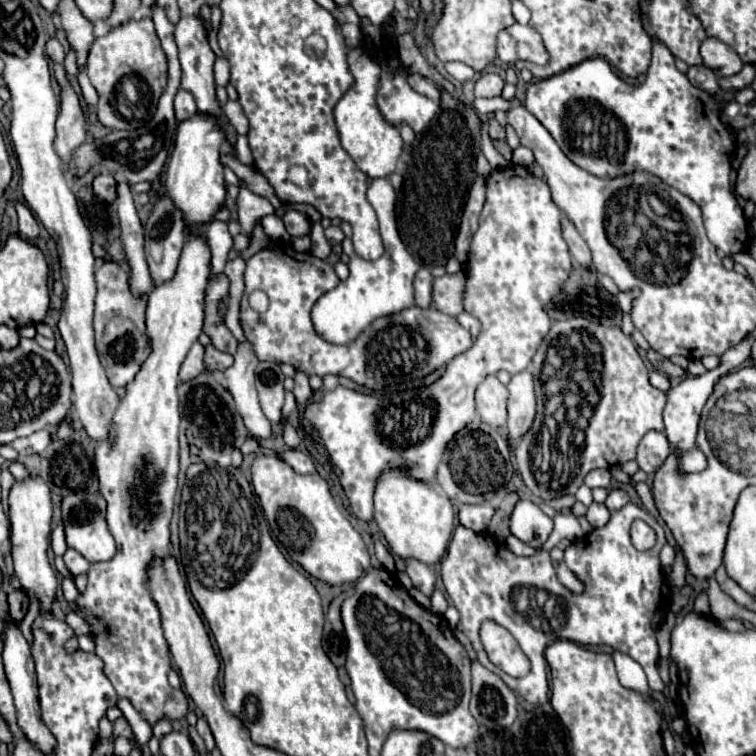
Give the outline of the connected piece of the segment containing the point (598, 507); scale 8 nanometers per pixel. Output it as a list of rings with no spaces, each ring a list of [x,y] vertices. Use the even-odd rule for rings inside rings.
[[[593,502],[591,506],[589,506],[589,510],[587,510],[587,514],[585,514],[585,518],[589,520],[589,524],[593,526],[593,528],[601,528],[601,526],[605,526],[607,524],[607,520],[609,520],[609,510],[605,508],[605,504],[597,504],[597,502]]]

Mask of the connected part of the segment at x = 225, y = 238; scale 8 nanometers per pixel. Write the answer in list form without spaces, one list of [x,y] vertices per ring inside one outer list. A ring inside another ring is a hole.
[[[213,220],[207,226],[205,236],[209,240],[211,256],[213,256],[213,260],[211,260],[211,278],[217,278],[219,274],[223,274],[223,268],[227,264],[227,252],[233,246],[233,238],[227,230],[227,222],[219,222],[219,220]]]

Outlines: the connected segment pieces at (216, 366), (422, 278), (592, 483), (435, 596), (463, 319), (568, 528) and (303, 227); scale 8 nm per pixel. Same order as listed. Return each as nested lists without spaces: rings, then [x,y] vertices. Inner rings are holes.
[[[213,346],[205,348],[205,368],[209,372],[223,372],[233,364],[233,356],[215,350]]]
[[[419,268],[413,280],[413,288],[415,288],[415,304],[421,308],[431,306],[431,282],[433,282],[431,272],[427,268]]]
[[[591,470],[585,476],[585,484],[589,488],[609,488],[609,484],[611,484],[611,472],[609,470]]]
[[[435,590],[429,598],[431,598],[431,608],[433,608],[433,612],[443,615],[449,606],[444,594],[439,590]]]
[[[463,312],[463,314],[459,314],[459,316],[457,316],[457,320],[459,320],[459,324],[461,324],[463,328],[467,328],[467,330],[473,334],[473,338],[477,336],[477,332],[479,332],[481,324],[479,324],[479,320],[477,320],[475,316],[471,316],[471,314]]]
[[[557,514],[553,518],[553,522],[555,522],[555,528],[553,528],[549,540],[541,546],[543,550],[555,548],[563,538],[567,538],[567,540],[579,540],[579,538],[585,536],[583,530],[581,530],[581,526],[579,526],[579,522],[577,522],[577,518],[573,514]]]
[[[287,210],[283,214],[283,222],[285,222],[285,228],[287,228],[287,232],[291,236],[305,236],[305,234],[309,234],[309,222],[297,210]]]

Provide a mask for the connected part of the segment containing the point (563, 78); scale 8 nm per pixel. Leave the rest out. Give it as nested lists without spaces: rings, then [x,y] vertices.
[[[653,40],[653,58],[649,64],[647,80],[643,84],[631,86],[623,82],[603,58],[591,58],[577,64],[575,68],[531,84],[527,88],[525,108],[551,132],[561,150],[579,168],[599,178],[615,178],[633,170],[651,172],[671,188],[677,188],[689,196],[703,212],[709,240],[725,254],[735,254],[747,250],[749,234],[743,208],[731,192],[731,154],[735,150],[735,140],[731,138],[731,128],[719,120],[719,98],[729,102],[733,100],[733,92],[719,90],[717,96],[711,96],[705,90],[695,88],[689,78],[677,70],[669,48],[663,42]]]

